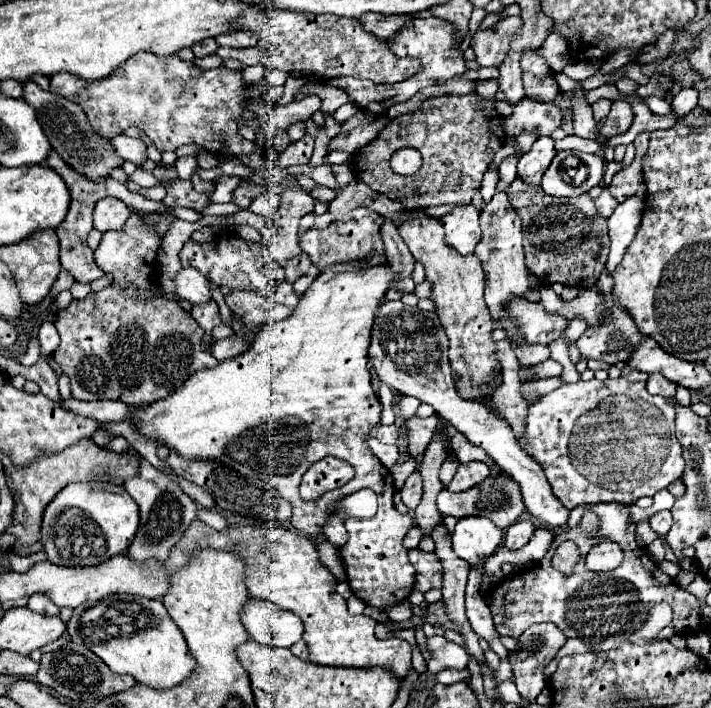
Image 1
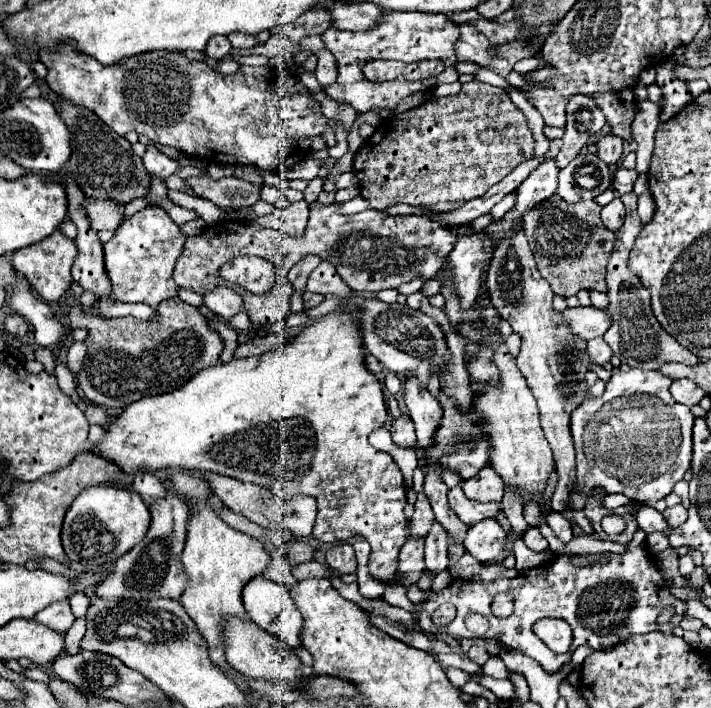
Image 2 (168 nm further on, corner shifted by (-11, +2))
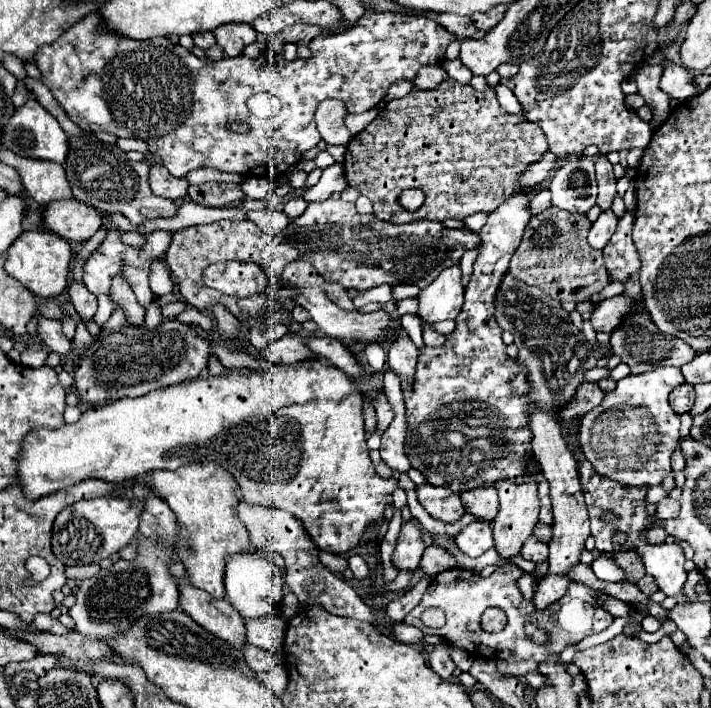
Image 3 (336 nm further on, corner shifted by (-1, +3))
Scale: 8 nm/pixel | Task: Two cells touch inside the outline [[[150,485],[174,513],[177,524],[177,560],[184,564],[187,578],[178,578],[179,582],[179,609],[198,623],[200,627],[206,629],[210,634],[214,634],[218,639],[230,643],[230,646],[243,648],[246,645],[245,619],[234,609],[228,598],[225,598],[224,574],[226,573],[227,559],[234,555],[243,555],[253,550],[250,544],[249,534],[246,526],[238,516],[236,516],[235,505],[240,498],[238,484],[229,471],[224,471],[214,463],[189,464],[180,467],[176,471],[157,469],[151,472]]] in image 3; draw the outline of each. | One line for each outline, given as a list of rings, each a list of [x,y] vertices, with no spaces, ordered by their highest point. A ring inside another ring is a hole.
[[[214,463],[189,464],[180,467],[176,471],[157,469],[151,472],[150,485],[174,513],[177,524],[177,560],[184,564],[186,569],[187,582],[194,588],[207,592],[214,599],[225,598],[224,574],[226,573],[227,559],[234,555],[243,555],[253,550],[250,544],[249,534],[246,526],[236,516],[235,505],[240,498],[238,484],[229,471],[224,471]]]
[[[178,578],[179,609],[218,639],[230,646],[243,648],[246,645],[245,619],[234,609],[228,598],[214,599],[212,595],[194,588],[187,578]]]

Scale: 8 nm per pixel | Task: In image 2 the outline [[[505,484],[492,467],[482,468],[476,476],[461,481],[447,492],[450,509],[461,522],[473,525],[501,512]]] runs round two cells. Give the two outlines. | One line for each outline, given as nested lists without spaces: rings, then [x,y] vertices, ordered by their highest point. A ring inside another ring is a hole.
[[[492,467],[482,468],[476,476],[461,481],[464,495],[476,502],[502,502],[505,484]]]
[[[461,485],[449,488],[447,492],[448,504],[450,509],[461,522],[467,525],[473,525],[481,520],[493,518],[501,512],[500,504],[497,502],[476,502],[468,499],[464,495]]]

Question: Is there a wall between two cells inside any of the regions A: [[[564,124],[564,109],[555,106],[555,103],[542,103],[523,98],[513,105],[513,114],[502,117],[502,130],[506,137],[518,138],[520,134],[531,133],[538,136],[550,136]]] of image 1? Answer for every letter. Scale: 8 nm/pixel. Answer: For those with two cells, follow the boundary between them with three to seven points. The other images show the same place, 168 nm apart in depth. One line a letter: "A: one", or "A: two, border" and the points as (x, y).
A: one

